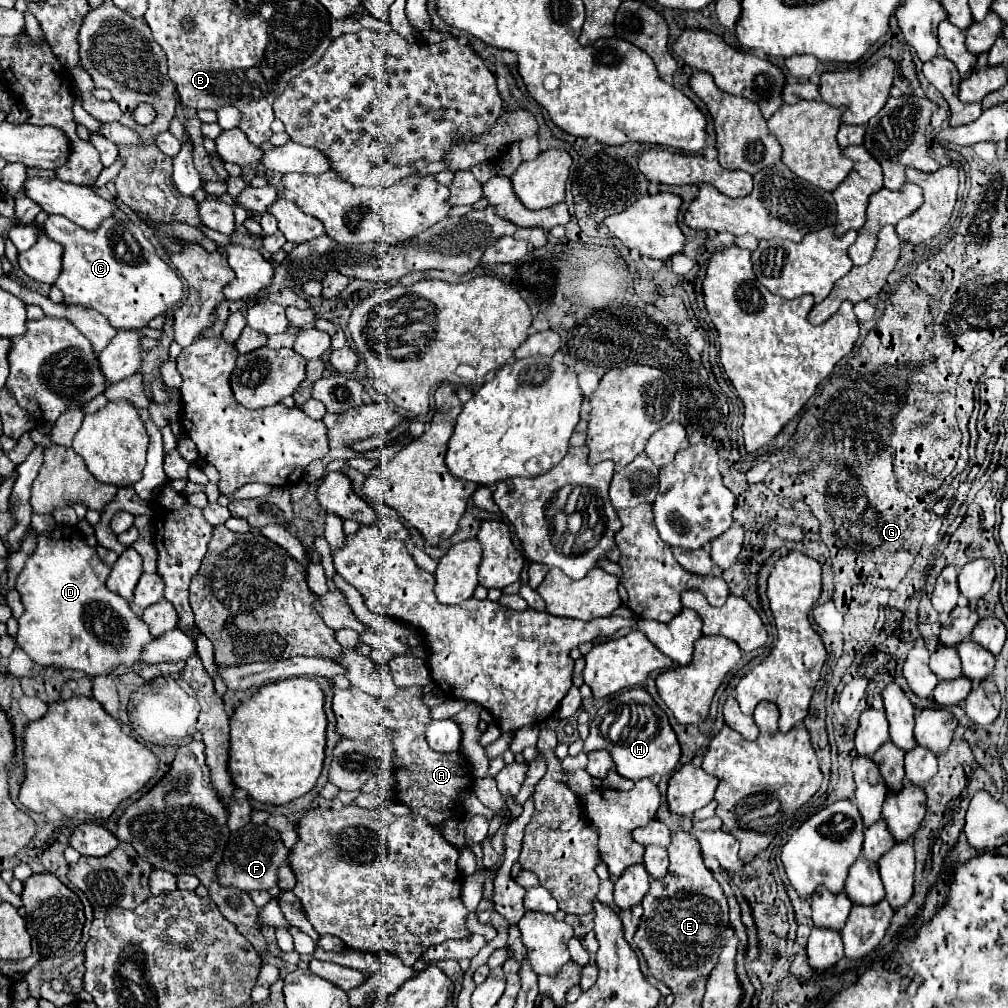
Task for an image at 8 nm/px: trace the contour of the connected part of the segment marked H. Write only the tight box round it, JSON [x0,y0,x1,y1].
[583,688,681,782]

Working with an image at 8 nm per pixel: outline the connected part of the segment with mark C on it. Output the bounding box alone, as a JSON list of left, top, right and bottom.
[43,214,183,330]

